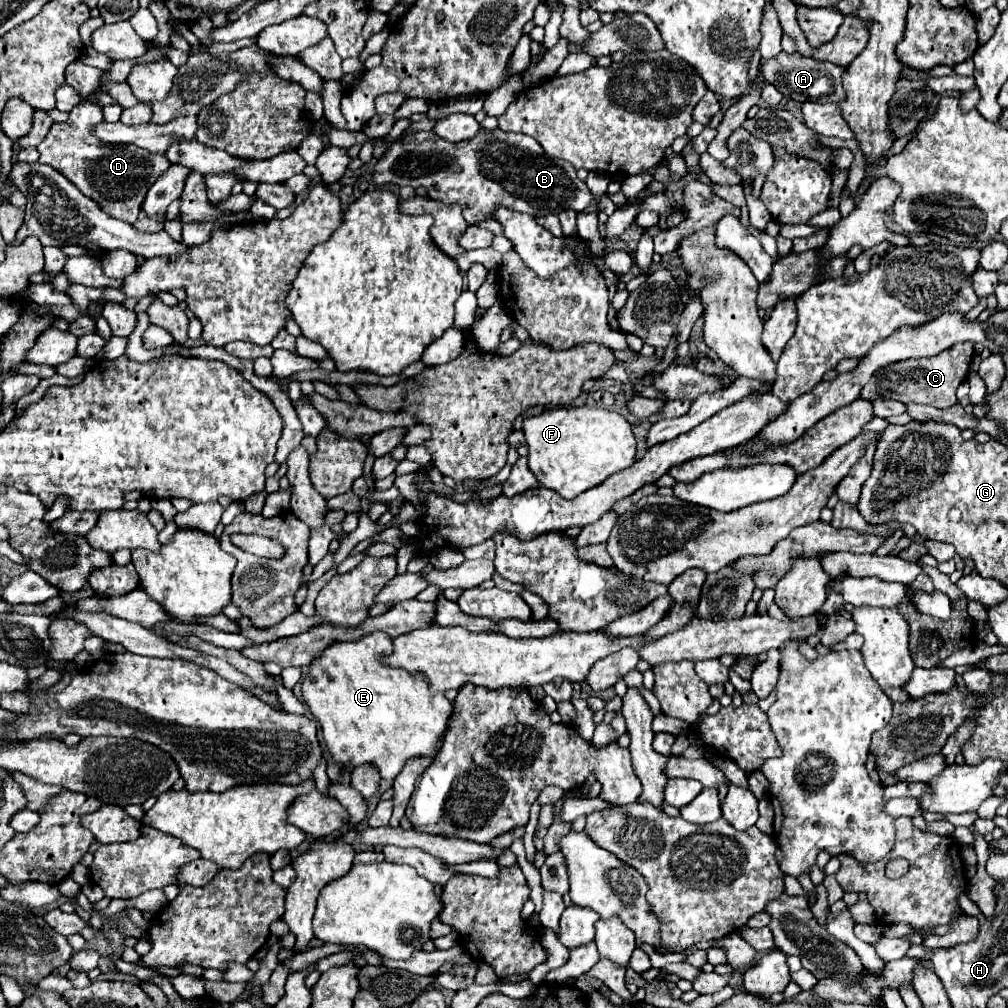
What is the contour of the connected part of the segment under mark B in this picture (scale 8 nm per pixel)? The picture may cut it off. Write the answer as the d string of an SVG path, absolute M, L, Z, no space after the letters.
M434 130L408 132L396 138L378 158L376 184L424 186L428 196L452 204L460 202L468 224L480 224L492 218L500 206L526 212L534 218L560 214L562 210L584 210L594 202L594 194L586 182L578 180L572 164L552 158L544 148L526 134L496 130L480 130L472 140L446 142Z

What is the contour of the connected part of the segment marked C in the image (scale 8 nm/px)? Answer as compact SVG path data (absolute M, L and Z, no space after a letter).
M962 342L954 344L952 348L932 356L932 358L920 358L920 360L902 360L896 364L888 364L870 378L870 382L862 388L860 398L866 400L898 400L898 402L916 402L916 404L932 404L934 408L950 408L958 402L956 388L966 380L968 366L974 356L974 344Z

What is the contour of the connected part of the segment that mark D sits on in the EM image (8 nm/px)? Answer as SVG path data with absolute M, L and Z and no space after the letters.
M80 60L68 66L66 84L70 84L82 96L82 102L70 112L70 118L66 122L52 124L48 136L38 146L38 162L48 164L56 172L64 174L72 184L80 188L84 196L94 198L108 216L134 224L148 188L170 168L170 162L164 154L152 154L132 144L104 144L94 136L94 128L96 124L104 122L104 114L90 96L100 86L102 76L106 76L104 70L86 66Z

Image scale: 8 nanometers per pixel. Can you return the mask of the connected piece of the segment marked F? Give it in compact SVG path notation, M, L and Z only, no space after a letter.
M592 399L583 406L546 408L542 414L526 418L522 430L530 448L530 470L542 486L556 490L562 498L576 498L636 462L638 444L630 422L618 412L599 408Z

